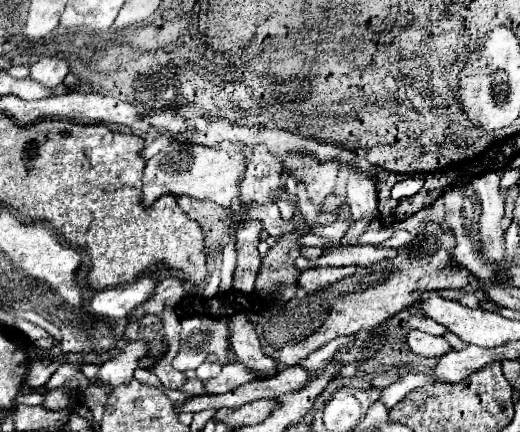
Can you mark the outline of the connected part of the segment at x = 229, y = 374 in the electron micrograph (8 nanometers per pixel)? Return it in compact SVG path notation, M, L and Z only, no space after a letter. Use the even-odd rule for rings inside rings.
M236 362L236 364L222 366L222 372L216 378L204 380L202 384L204 384L204 390L208 394L224 394L230 388L236 388L236 386L240 386L244 382L250 382L250 380L256 380L256 378L258 376L252 370L248 370L240 362Z

